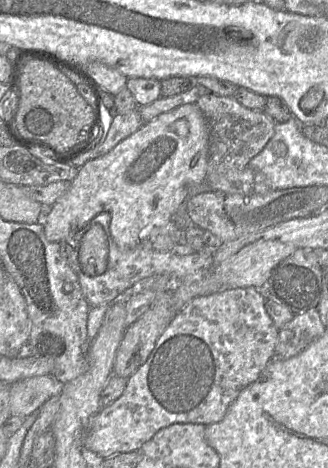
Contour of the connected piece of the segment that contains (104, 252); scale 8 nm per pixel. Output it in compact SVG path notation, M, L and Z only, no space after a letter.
M93 226L80 243L79 263L84 274L96 277L108 267L108 237L101 226Z

